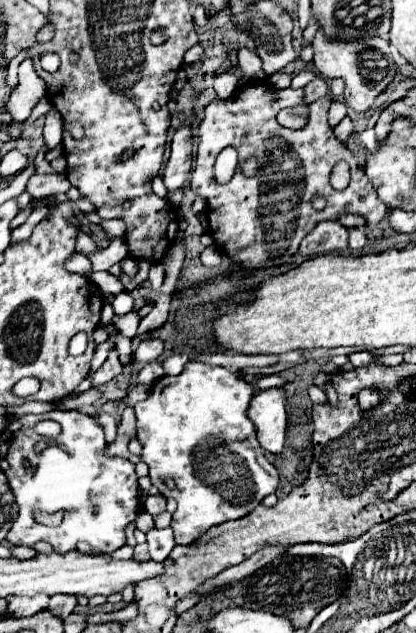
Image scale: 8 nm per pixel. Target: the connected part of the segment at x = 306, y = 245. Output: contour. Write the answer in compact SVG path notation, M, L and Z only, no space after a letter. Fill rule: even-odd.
M320 222L300 244L302 256L330 254L348 248L348 230L340 222Z

